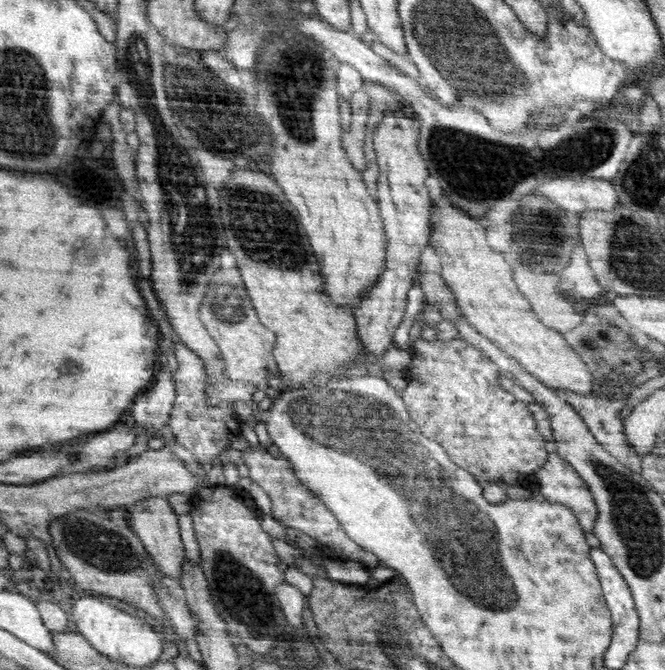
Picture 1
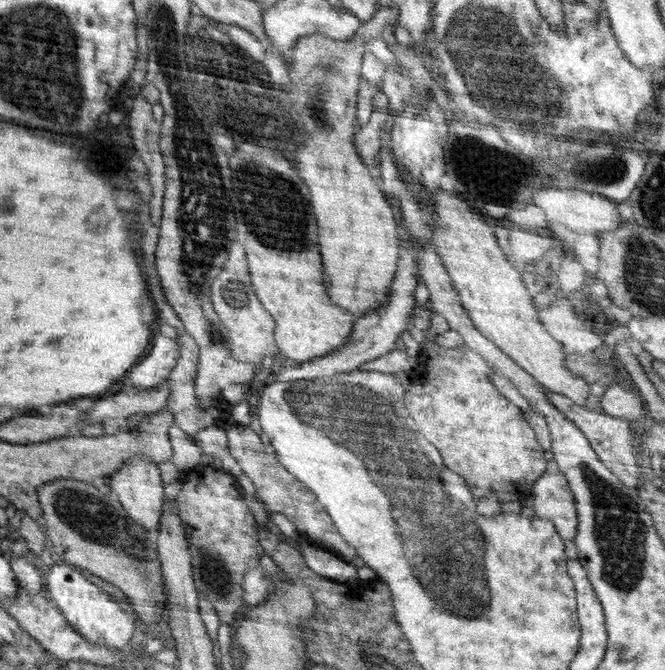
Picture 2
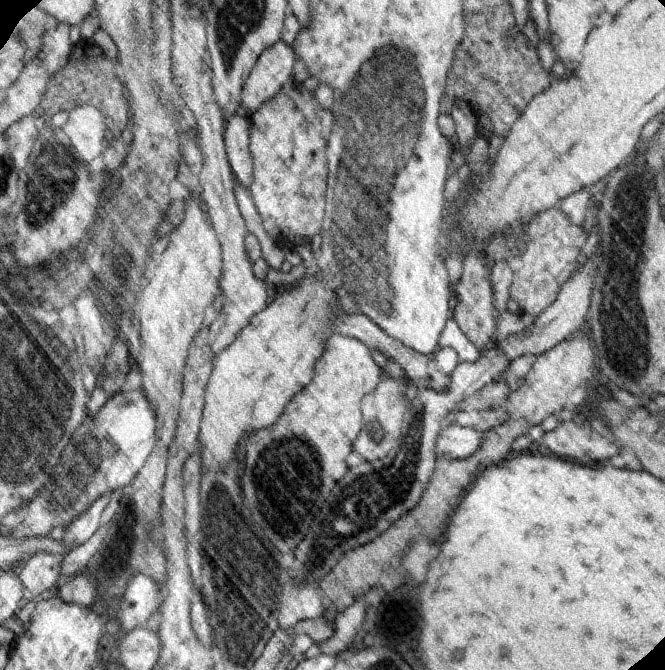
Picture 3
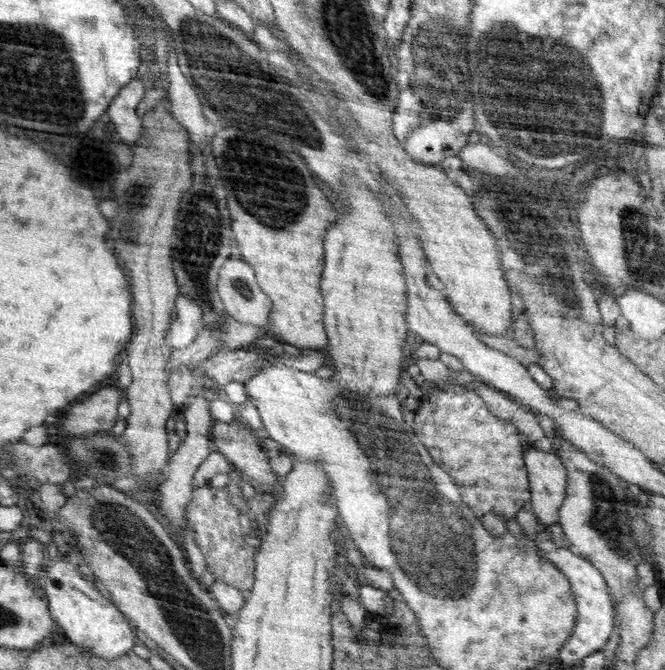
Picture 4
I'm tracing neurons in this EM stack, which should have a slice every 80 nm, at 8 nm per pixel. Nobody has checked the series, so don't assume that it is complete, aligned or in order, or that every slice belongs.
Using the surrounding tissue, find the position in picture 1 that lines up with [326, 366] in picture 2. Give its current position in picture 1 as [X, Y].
[326, 375]

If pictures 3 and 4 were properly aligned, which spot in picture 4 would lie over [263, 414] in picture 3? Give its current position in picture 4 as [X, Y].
[331, 228]

